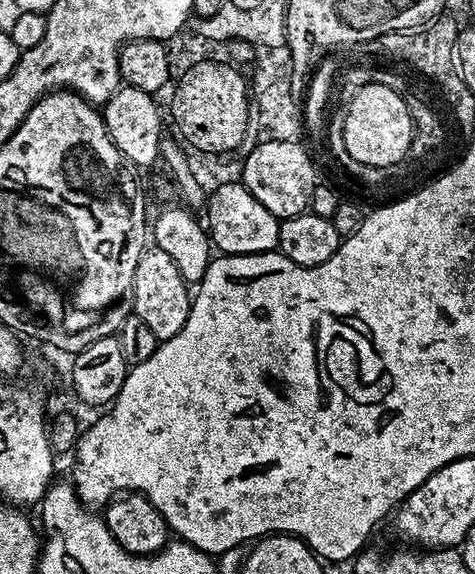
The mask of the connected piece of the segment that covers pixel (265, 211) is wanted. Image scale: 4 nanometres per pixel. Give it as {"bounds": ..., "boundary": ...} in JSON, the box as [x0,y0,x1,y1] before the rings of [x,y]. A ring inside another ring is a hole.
{"bounds":[204,181,280,255],"boundary":[[[241,181],[222,184],[209,193],[204,214],[209,239],[223,255],[271,253],[277,249],[280,220]]]}

